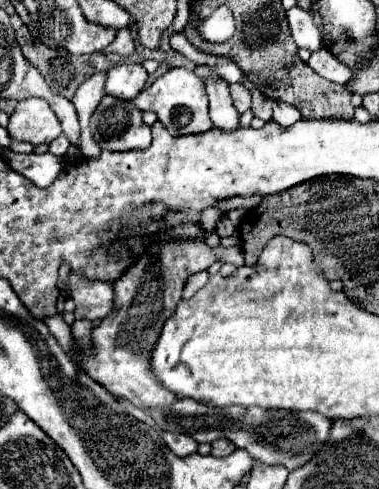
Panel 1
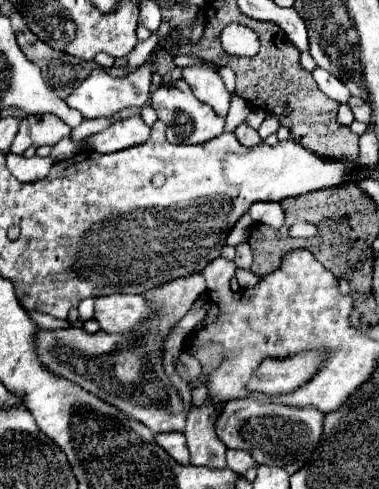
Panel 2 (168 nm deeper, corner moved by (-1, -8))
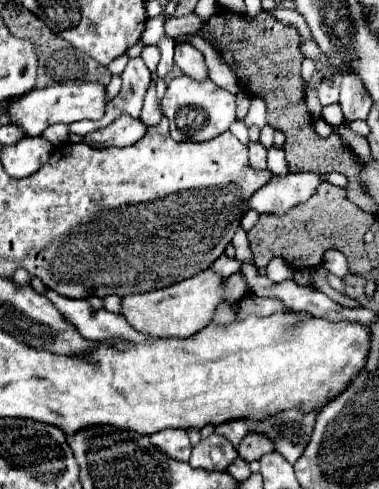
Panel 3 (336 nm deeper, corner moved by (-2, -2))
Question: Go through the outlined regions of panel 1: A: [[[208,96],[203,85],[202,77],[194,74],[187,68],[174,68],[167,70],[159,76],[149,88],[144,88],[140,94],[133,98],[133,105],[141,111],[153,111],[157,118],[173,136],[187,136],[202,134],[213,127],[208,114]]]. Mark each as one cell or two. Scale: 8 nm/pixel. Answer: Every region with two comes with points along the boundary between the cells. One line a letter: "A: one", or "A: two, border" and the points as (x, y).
A: one

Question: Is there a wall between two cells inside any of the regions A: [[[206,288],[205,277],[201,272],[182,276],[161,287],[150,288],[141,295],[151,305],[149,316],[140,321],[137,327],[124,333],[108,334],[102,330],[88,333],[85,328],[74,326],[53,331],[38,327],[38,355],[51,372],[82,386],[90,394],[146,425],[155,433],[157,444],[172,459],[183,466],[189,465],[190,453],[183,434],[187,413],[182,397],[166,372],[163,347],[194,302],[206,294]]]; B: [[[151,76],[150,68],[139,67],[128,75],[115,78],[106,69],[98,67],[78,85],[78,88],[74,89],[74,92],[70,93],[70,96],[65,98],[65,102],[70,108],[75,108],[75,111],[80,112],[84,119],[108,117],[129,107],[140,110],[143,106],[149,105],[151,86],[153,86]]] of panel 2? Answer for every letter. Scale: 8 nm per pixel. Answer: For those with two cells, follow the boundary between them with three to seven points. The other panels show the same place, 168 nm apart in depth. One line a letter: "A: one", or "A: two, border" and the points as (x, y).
A: two, border (155, 433), (169, 431), (182, 433)
B: one

